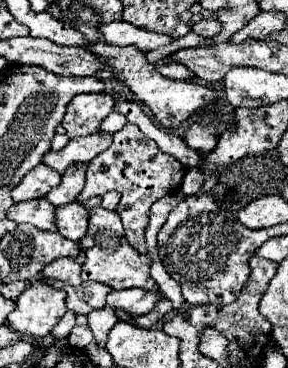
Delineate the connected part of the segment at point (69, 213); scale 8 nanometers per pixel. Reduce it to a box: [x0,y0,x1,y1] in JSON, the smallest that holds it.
[55,203,89,241]

